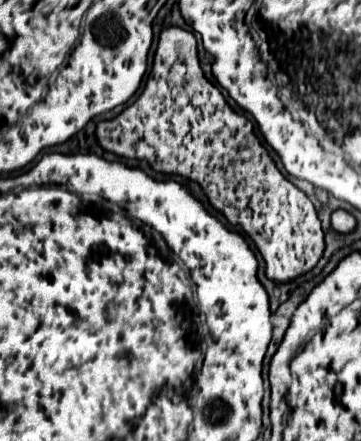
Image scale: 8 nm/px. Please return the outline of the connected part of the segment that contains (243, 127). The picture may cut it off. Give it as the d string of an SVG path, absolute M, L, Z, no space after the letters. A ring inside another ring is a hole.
M176 26L162 30L154 66L140 98L132 106L124 108L116 118L100 122L96 136L98 144L108 152L148 160L158 172L180 174L190 180L198 178L210 204L220 210L232 226L240 226L248 236L252 236L256 248L266 260L266 276L270 280L294 280L296 276L314 268L320 260L324 252L324 232L320 228L314 204L302 190L280 174L266 148L254 136L254 124L246 116L236 114L224 100L222 92L206 80L198 62L196 38L192 32Z

